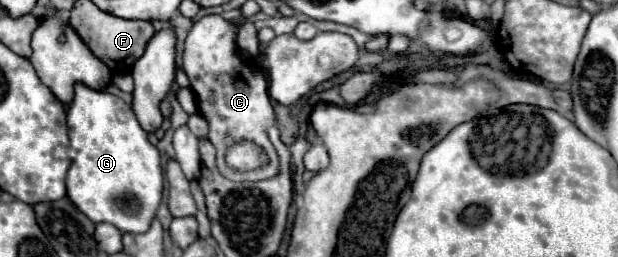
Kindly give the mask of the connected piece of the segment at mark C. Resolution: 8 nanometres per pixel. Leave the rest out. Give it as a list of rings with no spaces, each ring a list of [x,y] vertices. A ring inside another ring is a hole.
[[[205,16],[193,24],[185,38],[185,52],[183,52],[183,70],[191,82],[193,92],[197,94],[199,110],[209,120],[209,140],[217,148],[217,166],[223,176],[231,180],[263,180],[271,178],[279,170],[277,154],[267,138],[267,128],[275,122],[271,98],[267,94],[267,80],[265,76],[251,68],[247,60],[237,54],[235,46],[237,26],[233,22],[223,20],[221,16]],[[249,138],[253,144],[269,152],[269,164],[265,168],[257,168],[251,172],[231,170],[225,154],[227,148],[235,142]]]

